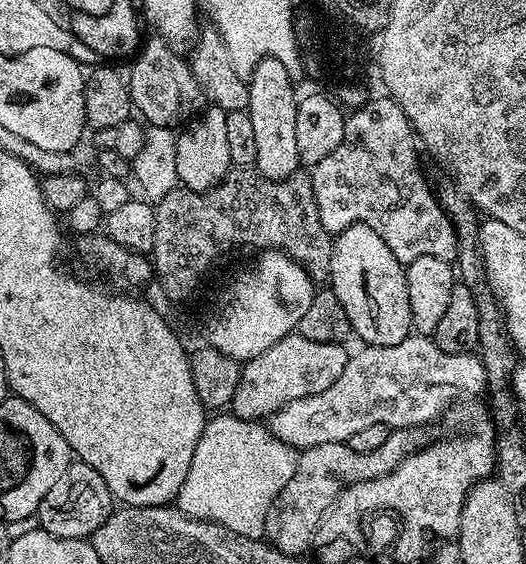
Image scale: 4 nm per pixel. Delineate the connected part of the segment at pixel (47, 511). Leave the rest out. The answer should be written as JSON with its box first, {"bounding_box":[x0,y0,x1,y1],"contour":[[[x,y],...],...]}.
{"bounding_box":[36,460,115,540],"contour":[[[75,460],[41,500],[36,512],[40,529],[66,540],[88,539],[115,511],[115,499],[105,480],[87,463]]]}

